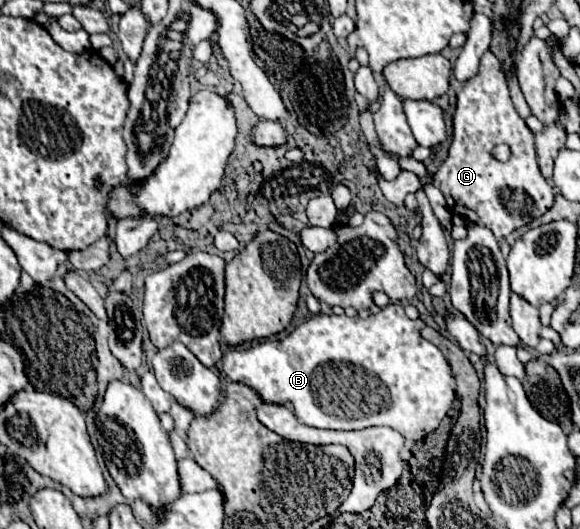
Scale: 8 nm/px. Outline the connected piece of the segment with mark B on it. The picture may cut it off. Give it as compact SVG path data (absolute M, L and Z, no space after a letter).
M389 303L367 319L313 315L283 339L263 339L249 349L229 349L223 355L223 371L229 379L253 387L267 403L283 405L291 401L297 419L309 427L353 431L387 425L397 429L405 439L417 441L439 427L455 399L451 365L433 343L421 337L423 327L425 323L421 319L411 321L399 303Z

